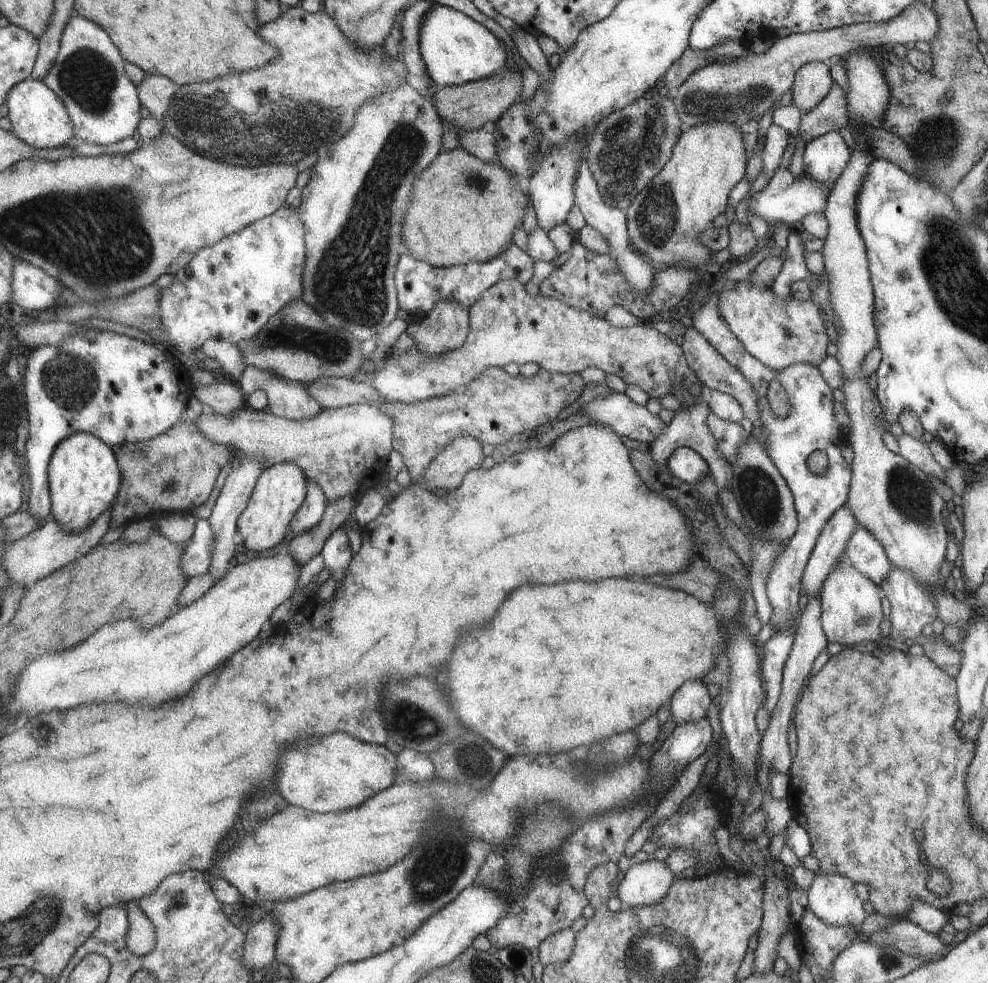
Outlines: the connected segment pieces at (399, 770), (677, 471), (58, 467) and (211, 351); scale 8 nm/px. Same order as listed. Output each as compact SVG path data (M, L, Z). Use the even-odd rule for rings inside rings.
M401 750L396 754L396 778L393 783L412 782L421 783L425 780L433 780L433 763L425 754L417 754L413 750Z
M677 447L666 460L666 466L673 476L687 484L698 483L711 474L704 458L689 447Z
M72 434L57 447L48 468L52 514L70 533L83 533L116 502L121 490L121 469L116 452L94 434Z
M208 338L199 349L207 359L217 361L223 373L238 378L245 368L241 351L228 340Z

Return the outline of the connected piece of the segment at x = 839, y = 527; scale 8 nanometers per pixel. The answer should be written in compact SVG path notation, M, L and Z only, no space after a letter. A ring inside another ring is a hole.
M845 504L837 508L825 521L824 529L817 538L800 580L809 599L819 595L825 577L843 554L848 538L859 526L857 519Z

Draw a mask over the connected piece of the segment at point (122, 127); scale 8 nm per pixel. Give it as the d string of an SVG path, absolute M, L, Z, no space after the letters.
M87 17L72 18L62 36L56 62L44 78L66 104L78 139L96 145L112 145L131 137L139 124L139 99L133 83L125 76L122 50L98 22Z

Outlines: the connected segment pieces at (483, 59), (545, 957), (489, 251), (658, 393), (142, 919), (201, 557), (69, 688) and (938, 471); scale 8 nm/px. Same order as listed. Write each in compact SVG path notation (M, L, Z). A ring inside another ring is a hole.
M433 3L420 18L419 32L420 55L429 78L435 82L437 87L461 86L461 84L488 77L506 66L505 50L499 45L499 40L492 31L453 7Z
M576 928L563 929L545 937L537 946L534 958L543 967L554 962L567 961L575 946L575 931Z
M461 146L441 151L440 156L414 179L410 199L413 200L413 210L406 209L405 224L402 223L403 249L432 267L467 265L469 261L482 263L503 253L510 242L513 242L513 228L521 225L523 210L529 199L524 193L524 182L510 174L495 163L483 162L475 155L470 155Z
M505 279L491 286L467 311L468 333L458 349L428 359L413 346L406 354L394 360L388 356L383 362L376 364L377 370L373 371L369 381L382 401L412 403L429 397L446 395L465 388L469 381L487 368L503 368L509 363L522 365L528 362L534 362L546 371L561 374L579 373L588 367L597 367L605 374L619 376L626 384L636 384L648 394L649 398L663 397L672 390L674 383L693 397L703 396L702 394L706 392L704 384L696 377L694 370L689 369L683 348L672 342L669 336L659 334L645 323L637 322L633 326L615 328L607 324L602 317L574 309L558 300L542 297L540 294L537 296L527 294L523 284L516 280Z
M137 901L123 905L127 915L127 932L125 933L126 949L135 956L142 957L151 952L156 943L156 932L153 923L145 916Z
M196 519L191 538L180 554L180 569L187 579L207 573L212 532L207 519Z
M287 552L273 557L250 556L244 563L235 564L197 600L173 612L152 629L142 629L133 619L125 619L99 629L93 638L89 638L89 642L83 642L69 652L45 654L45 658L33 662L33 666L29 666L29 670L25 670L21 676L21 686L17 686L17 694L13 706L9 706L9 712L21 716L31 714L35 708L43 712L61 710L63 706L67 710L85 702L157 705L177 696L185 696L200 676L220 665L230 654L260 634L261 626L269 620L271 612L293 594L297 576L299 566Z
M905 433L898 436L896 441L898 442L898 454L903 459L908 463L913 463L913 466L922 470L926 475L935 476L943 482L944 470L933 459L927 443Z

